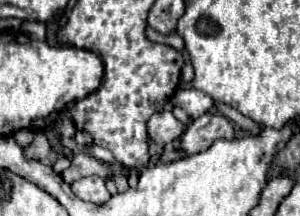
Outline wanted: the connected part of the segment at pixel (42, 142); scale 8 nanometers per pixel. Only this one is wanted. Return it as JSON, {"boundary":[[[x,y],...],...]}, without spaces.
{"boundary":[[[36,134],[32,144],[24,148],[24,156],[26,158],[32,158],[32,160],[44,160],[50,152],[50,144],[48,144],[48,138],[44,134]]]}

